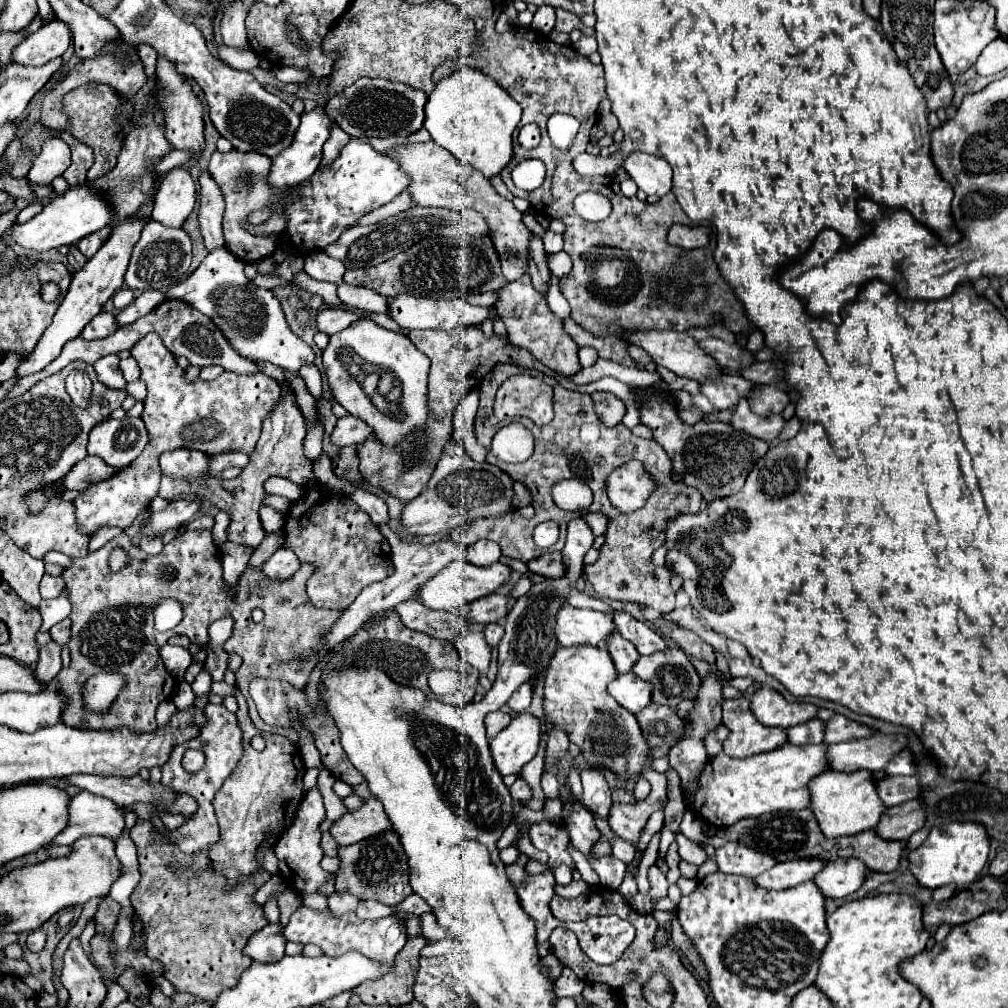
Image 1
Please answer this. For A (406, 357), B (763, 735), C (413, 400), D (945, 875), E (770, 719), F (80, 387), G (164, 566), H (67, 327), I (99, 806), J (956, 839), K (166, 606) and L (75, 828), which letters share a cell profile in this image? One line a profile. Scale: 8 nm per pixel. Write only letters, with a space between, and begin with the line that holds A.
A C
B
D J
E
F
G
H
I L
K

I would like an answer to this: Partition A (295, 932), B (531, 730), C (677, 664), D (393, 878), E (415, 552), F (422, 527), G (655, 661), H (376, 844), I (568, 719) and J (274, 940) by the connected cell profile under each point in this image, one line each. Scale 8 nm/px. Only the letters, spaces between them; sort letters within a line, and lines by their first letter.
A
B
C G
D H
E
F
I
J

